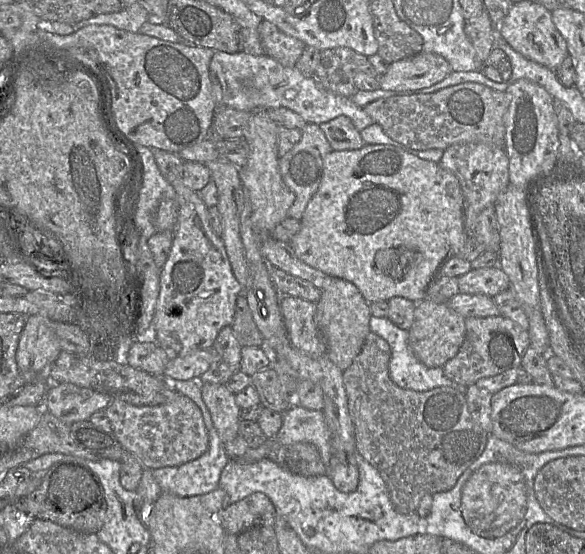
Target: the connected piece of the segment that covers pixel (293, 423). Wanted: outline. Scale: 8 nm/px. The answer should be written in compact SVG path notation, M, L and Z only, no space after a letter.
M301 406L289 407L283 412L282 425L272 439L285 447L300 442L313 444L328 468L334 458L331 433L322 410L309 410Z

